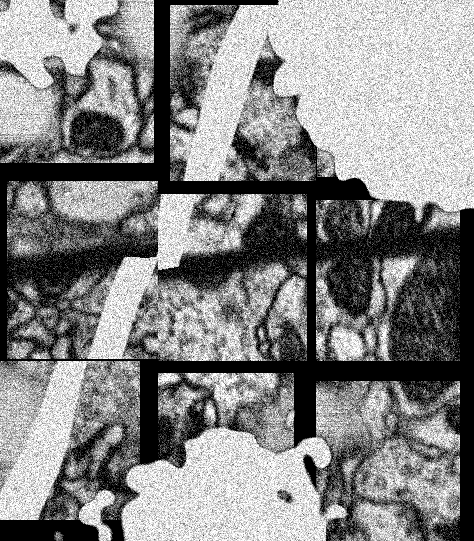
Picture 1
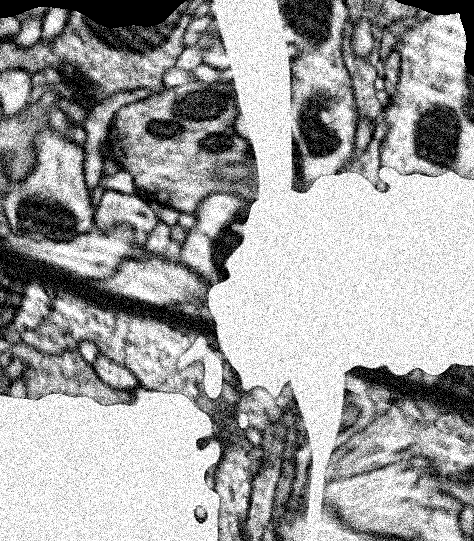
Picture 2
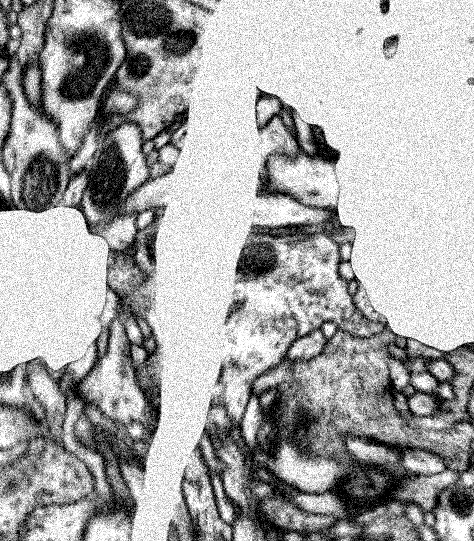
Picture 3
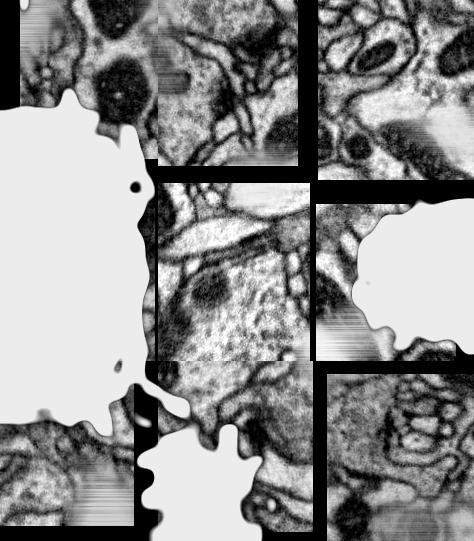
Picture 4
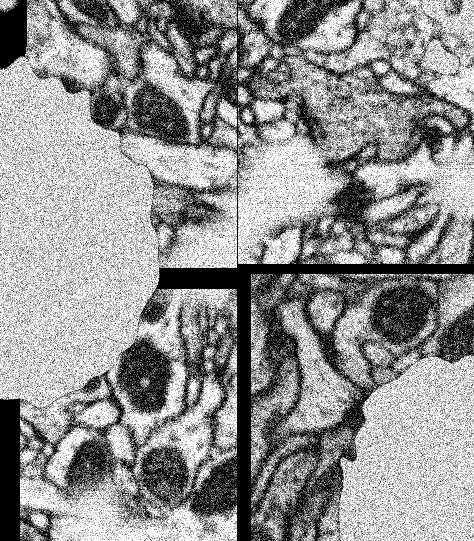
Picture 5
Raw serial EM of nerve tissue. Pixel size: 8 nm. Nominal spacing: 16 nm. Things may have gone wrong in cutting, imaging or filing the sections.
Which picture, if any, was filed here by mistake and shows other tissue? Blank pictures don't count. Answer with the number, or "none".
none

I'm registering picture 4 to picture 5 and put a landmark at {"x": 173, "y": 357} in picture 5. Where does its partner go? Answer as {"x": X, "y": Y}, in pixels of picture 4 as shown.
{"x": 88, "y": 74}

